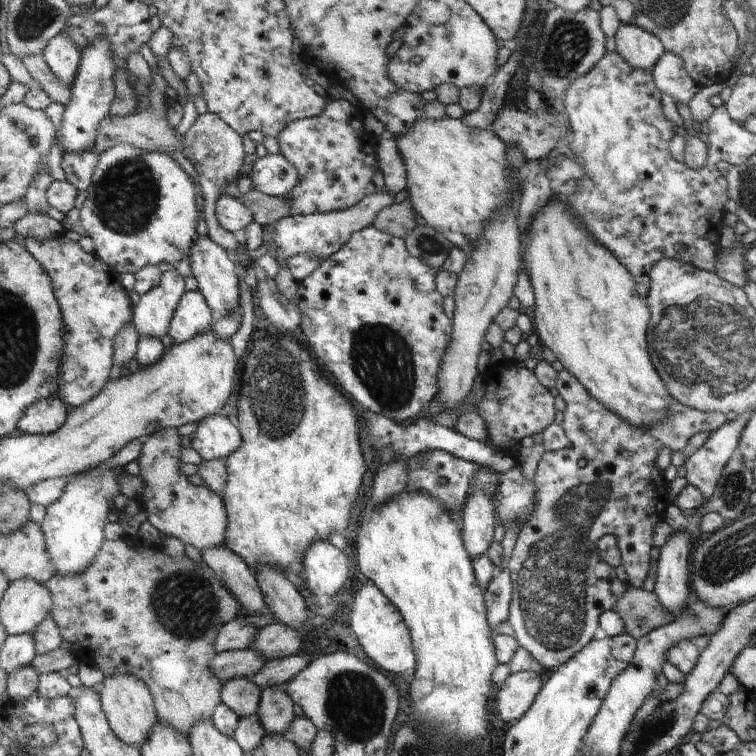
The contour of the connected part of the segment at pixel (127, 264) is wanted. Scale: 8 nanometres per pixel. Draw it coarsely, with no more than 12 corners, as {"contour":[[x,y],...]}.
{"contour":[[132,144],[99,152],[79,224],[133,273],[190,256],[195,180]]}

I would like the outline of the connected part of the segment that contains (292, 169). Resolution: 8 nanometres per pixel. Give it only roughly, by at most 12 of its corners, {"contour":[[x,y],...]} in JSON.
{"contour":[[280,152],[257,159],[247,174],[255,190],[284,197],[299,182]]}

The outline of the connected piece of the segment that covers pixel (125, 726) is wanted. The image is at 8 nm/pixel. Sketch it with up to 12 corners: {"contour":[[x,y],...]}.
{"contour":[[131,673],[99,687],[111,728],[139,747],[159,722],[150,688]]}

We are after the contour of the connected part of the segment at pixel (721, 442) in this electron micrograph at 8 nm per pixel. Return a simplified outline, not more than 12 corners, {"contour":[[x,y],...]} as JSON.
{"contour":[[751,412],[725,421],[691,456],[683,476],[704,500],[735,454]]}

